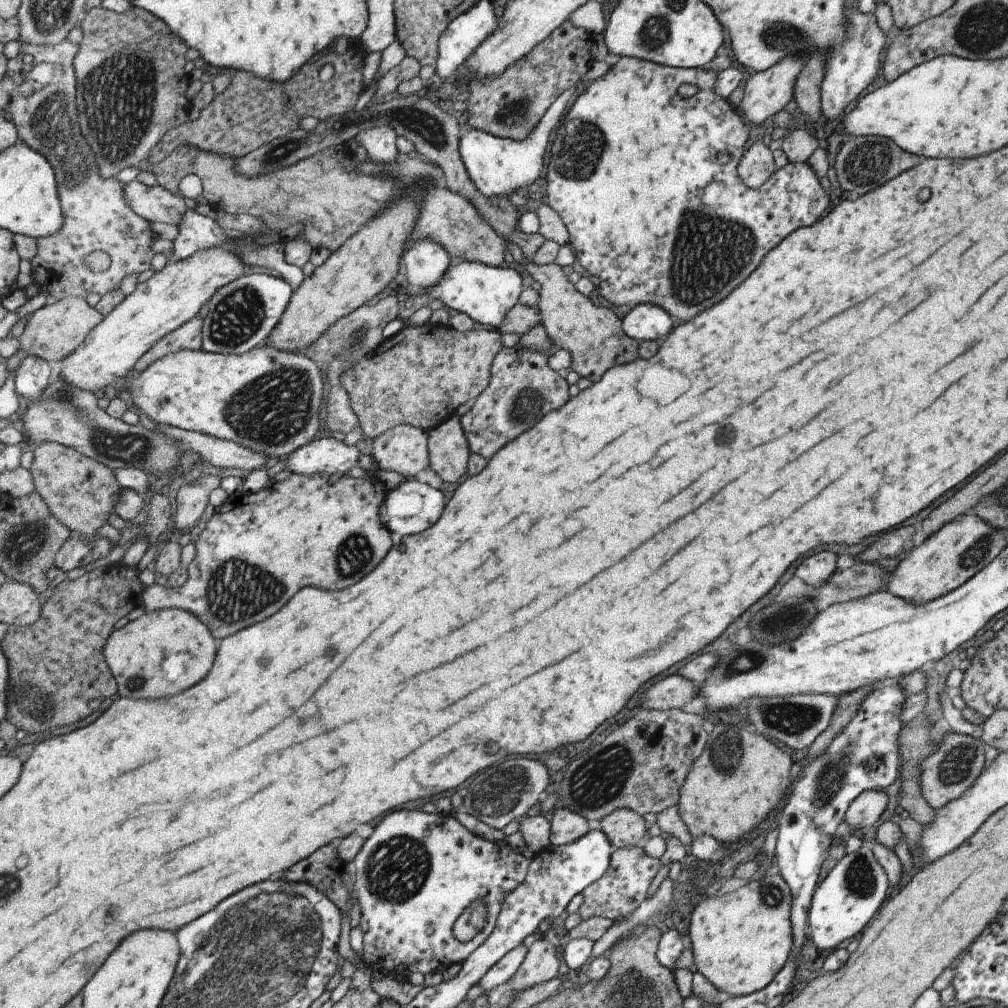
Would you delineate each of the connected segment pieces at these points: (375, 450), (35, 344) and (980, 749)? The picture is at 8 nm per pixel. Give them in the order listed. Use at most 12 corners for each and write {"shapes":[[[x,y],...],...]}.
{"shapes":[[[399,425],[379,435],[381,471],[414,479],[430,468],[430,435]],[[83,297],[35,311],[20,336],[24,356],[57,367],[104,316]],[[943,733],[920,762],[933,810],[958,799],[983,768],[987,747]]]}

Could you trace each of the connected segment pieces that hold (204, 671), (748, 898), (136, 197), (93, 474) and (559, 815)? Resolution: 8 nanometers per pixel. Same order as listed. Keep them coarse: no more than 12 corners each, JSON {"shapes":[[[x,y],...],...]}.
{"shapes":[[[180,608],[112,631],[127,698],[169,698],[213,668],[211,630]],[[754,876],[688,927],[722,996],[767,986],[792,945],[789,887]],[[126,184],[128,203],[178,226],[191,202],[163,185]],[[61,443],[29,470],[51,512],[89,533],[114,513],[114,469]],[[562,806],[551,816],[550,848],[574,843],[591,829]]]}

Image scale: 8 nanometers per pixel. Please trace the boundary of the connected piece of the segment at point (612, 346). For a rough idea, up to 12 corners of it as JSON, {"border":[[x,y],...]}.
{"border":[[512,258],[539,284],[536,306],[553,349],[594,383],[638,358],[639,341],[555,263]]}

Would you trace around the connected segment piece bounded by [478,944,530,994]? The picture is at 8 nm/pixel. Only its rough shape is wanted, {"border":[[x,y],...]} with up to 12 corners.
{"border":[[530,947],[508,952],[480,980],[483,994],[505,984],[526,961]]}

